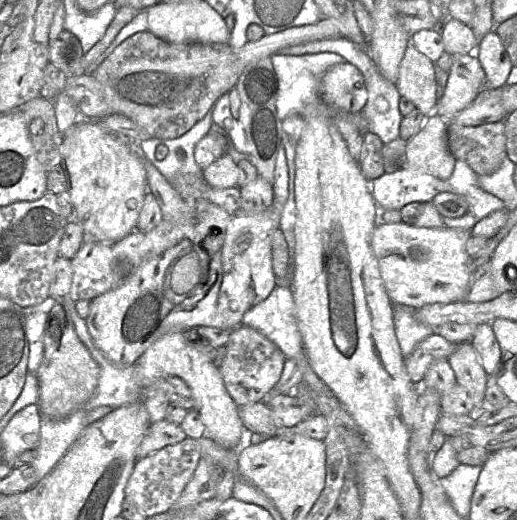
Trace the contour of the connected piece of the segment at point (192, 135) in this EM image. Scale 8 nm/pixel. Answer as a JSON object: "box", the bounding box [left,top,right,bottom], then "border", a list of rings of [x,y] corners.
{"box":[141,107,213,180],"border":[[[213,107],[190,130],[174,139],[151,137],[141,142],[145,158],[170,180],[178,173],[203,173],[194,158],[198,141],[211,131]]]}

